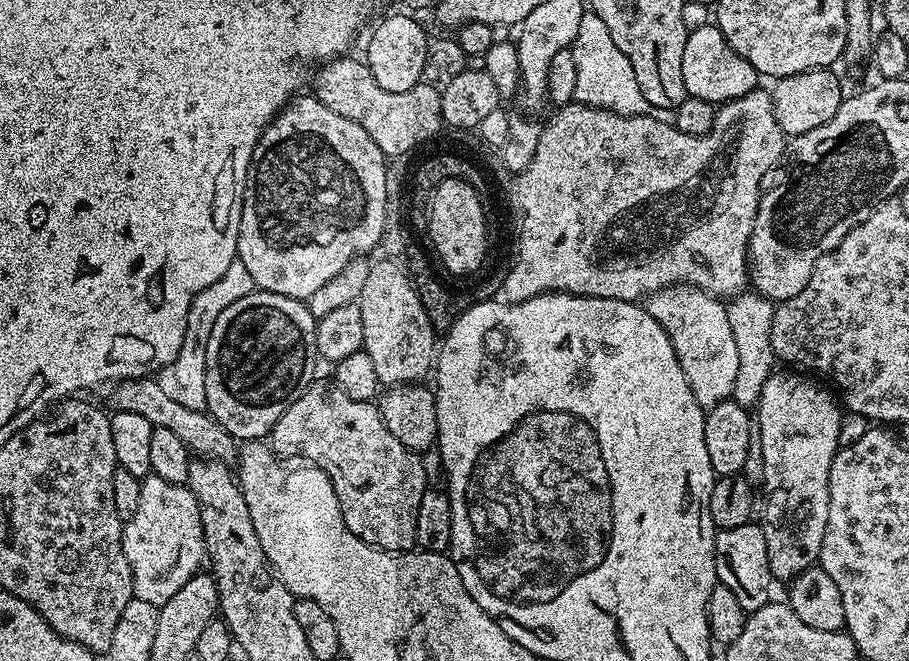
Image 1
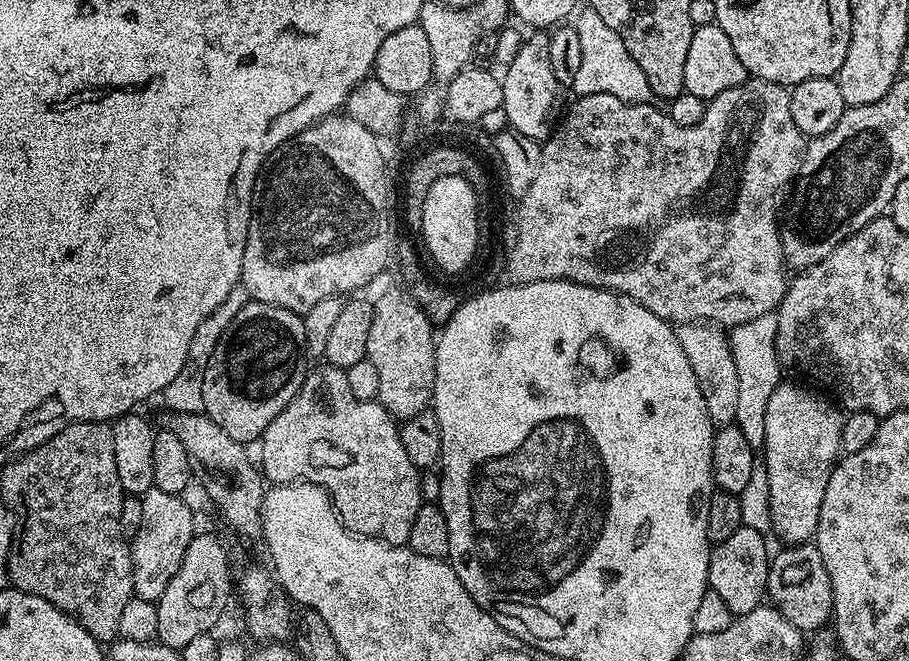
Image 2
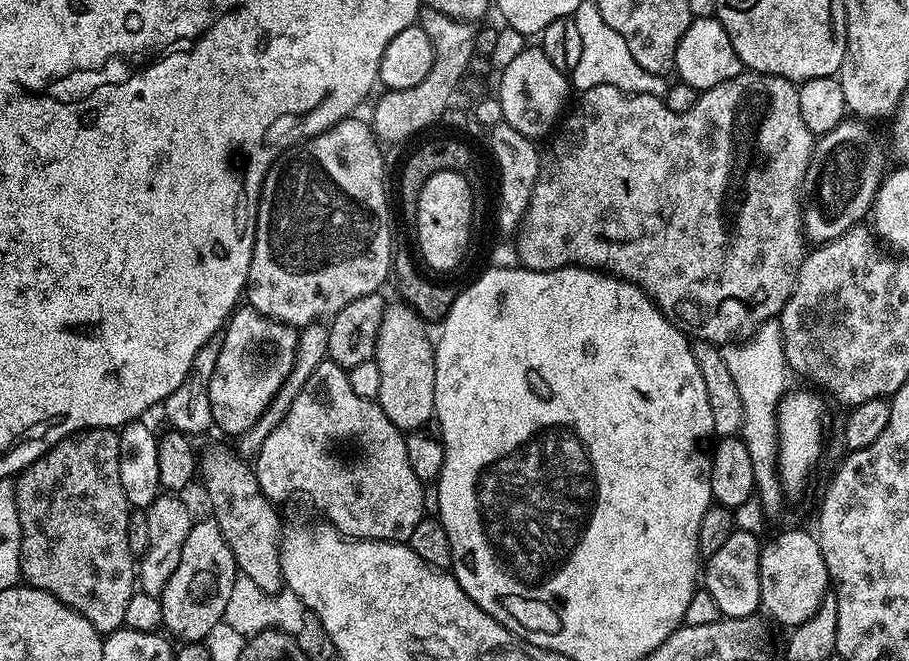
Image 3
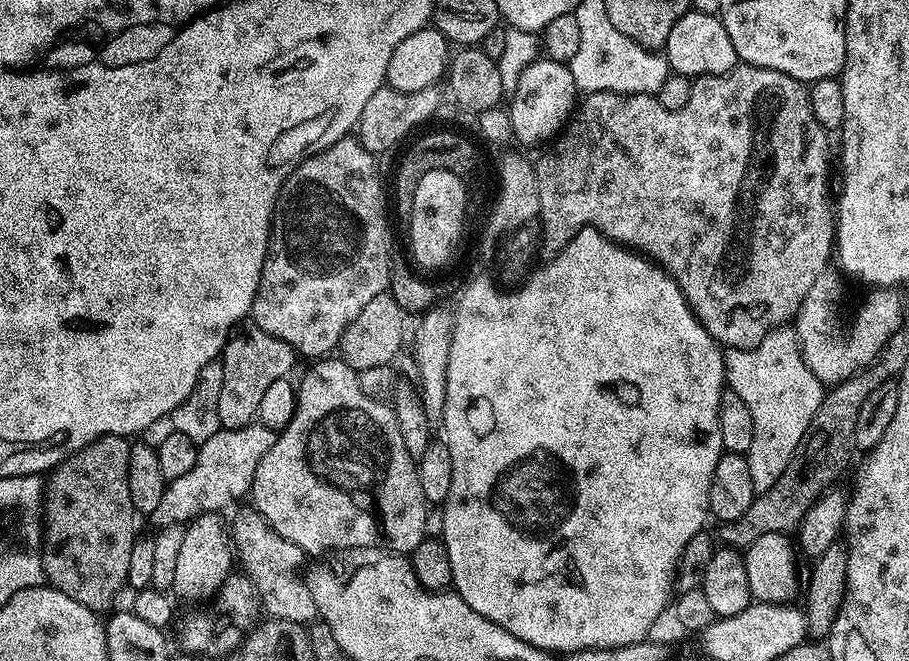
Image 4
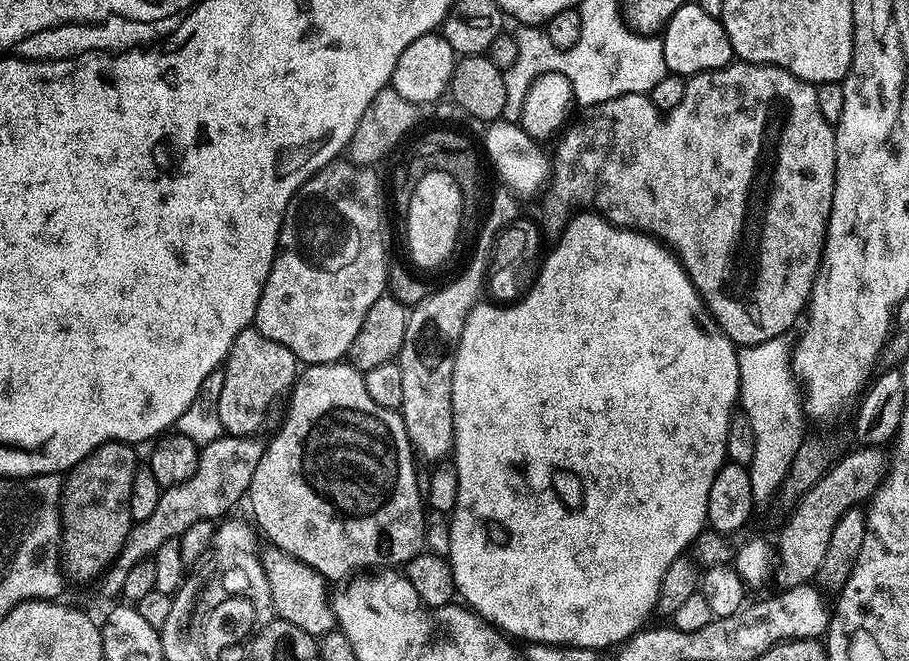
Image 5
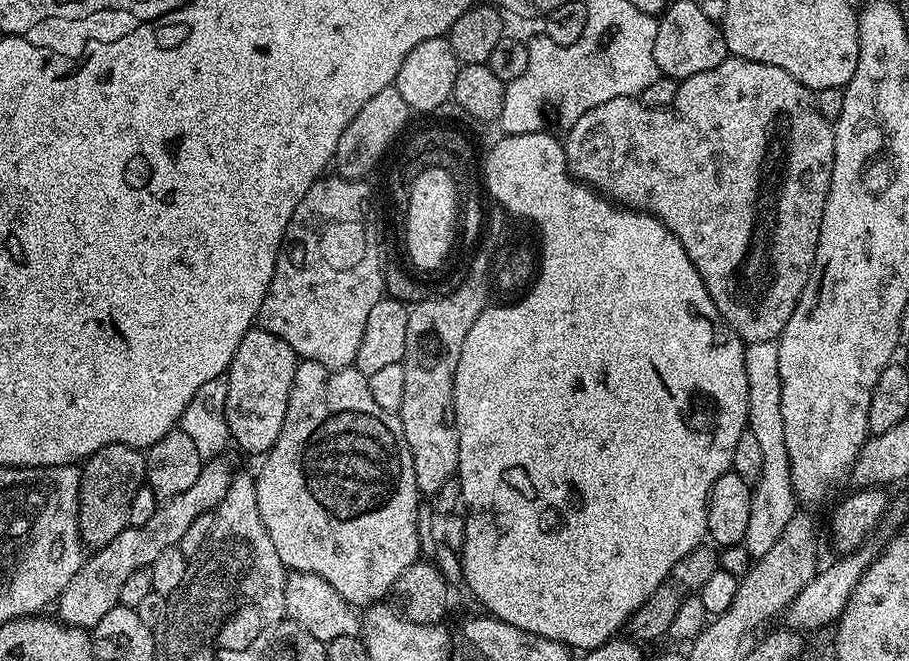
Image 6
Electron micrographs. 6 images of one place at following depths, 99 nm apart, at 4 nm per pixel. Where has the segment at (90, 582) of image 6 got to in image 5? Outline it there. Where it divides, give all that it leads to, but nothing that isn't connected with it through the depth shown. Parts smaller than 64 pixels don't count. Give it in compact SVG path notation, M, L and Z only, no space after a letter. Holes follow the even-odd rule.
M222 434L214 442L203 445L198 458L198 470L186 478L186 482L178 482L178 486L163 489L158 498L158 507L154 514L145 520L133 523L130 534L118 554L118 558L102 578L102 585L108 592L123 593L126 574L139 560L151 557L162 546L162 542L179 540L194 522L210 520L219 521L227 517L236 503L243 501L248 495L248 487L254 478L254 470L258 470L258 462L262 462L265 441L251 436L230 436Z

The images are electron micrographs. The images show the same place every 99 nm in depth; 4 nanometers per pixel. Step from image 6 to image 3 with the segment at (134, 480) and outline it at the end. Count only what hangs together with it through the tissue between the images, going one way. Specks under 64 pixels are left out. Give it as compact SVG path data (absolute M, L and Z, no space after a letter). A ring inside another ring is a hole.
M86 428L67 436L15 477L18 522L22 526L20 574L31 587L49 592L73 608L101 634L124 627L126 606L138 588L138 564L126 542L130 505L118 474L120 437L111 428Z

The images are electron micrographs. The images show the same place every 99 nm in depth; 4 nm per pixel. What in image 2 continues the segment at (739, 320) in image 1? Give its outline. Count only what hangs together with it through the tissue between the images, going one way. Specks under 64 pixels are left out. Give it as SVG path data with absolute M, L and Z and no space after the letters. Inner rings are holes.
M775 312L758 314L758 318L750 318L750 322L742 322L727 333L734 370L738 370L738 414L734 424L742 430L746 442L750 442L753 450L764 447L766 404L770 394L782 383L782 365L776 357L777 334L778 318Z

